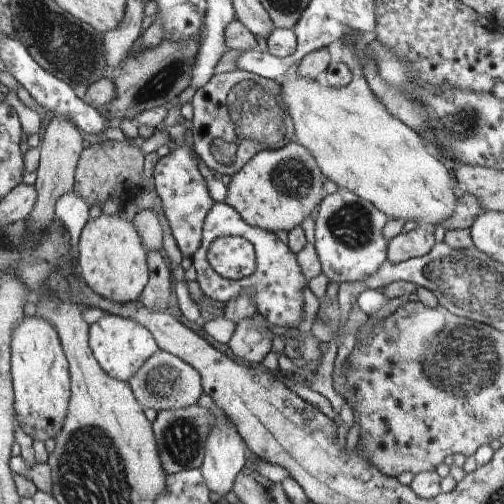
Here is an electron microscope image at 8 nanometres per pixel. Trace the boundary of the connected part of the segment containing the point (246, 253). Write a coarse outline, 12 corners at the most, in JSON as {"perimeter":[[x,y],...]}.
{"perimeter":[[215,239],[208,260],[217,274],[241,280],[256,269],[252,244]]}

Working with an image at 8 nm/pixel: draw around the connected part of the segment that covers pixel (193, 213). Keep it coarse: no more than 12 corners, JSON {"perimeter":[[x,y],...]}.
{"perimeter":[[188,144],[154,170],[178,249],[192,258],[215,201]]}

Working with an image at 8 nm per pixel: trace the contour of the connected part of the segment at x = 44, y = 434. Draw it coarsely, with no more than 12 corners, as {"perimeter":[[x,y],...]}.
{"perimeter":[[46,318],[13,331],[17,424],[34,441],[64,427],[72,376]]}

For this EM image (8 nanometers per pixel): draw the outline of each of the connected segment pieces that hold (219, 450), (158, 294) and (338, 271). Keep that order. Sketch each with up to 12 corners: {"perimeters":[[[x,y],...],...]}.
{"perimeters":[[[227,415],[206,442],[200,470],[224,497],[246,464],[246,446]],[[163,251],[148,254],[150,282],[138,300],[166,311],[174,286]],[[354,192],[325,195],[315,250],[330,282],[387,260],[388,218]]]}

